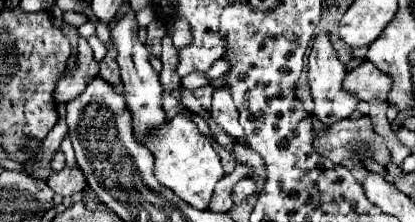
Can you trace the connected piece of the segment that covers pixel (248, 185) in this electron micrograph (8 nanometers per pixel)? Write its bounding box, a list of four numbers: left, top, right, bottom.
[233,179,257,203]

